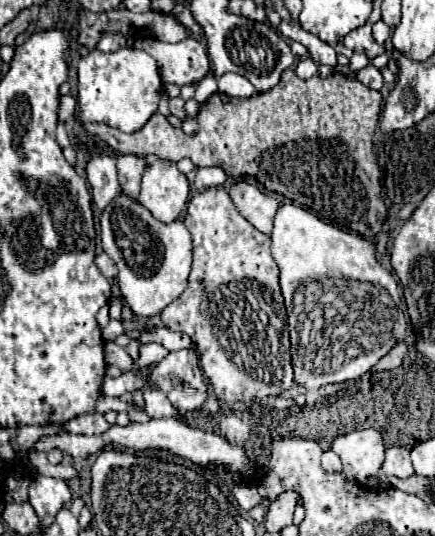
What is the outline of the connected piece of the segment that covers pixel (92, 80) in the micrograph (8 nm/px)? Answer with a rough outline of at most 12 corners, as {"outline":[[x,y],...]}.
{"outline":[[139,48],[79,60],[77,122],[137,132],[161,76]]}

